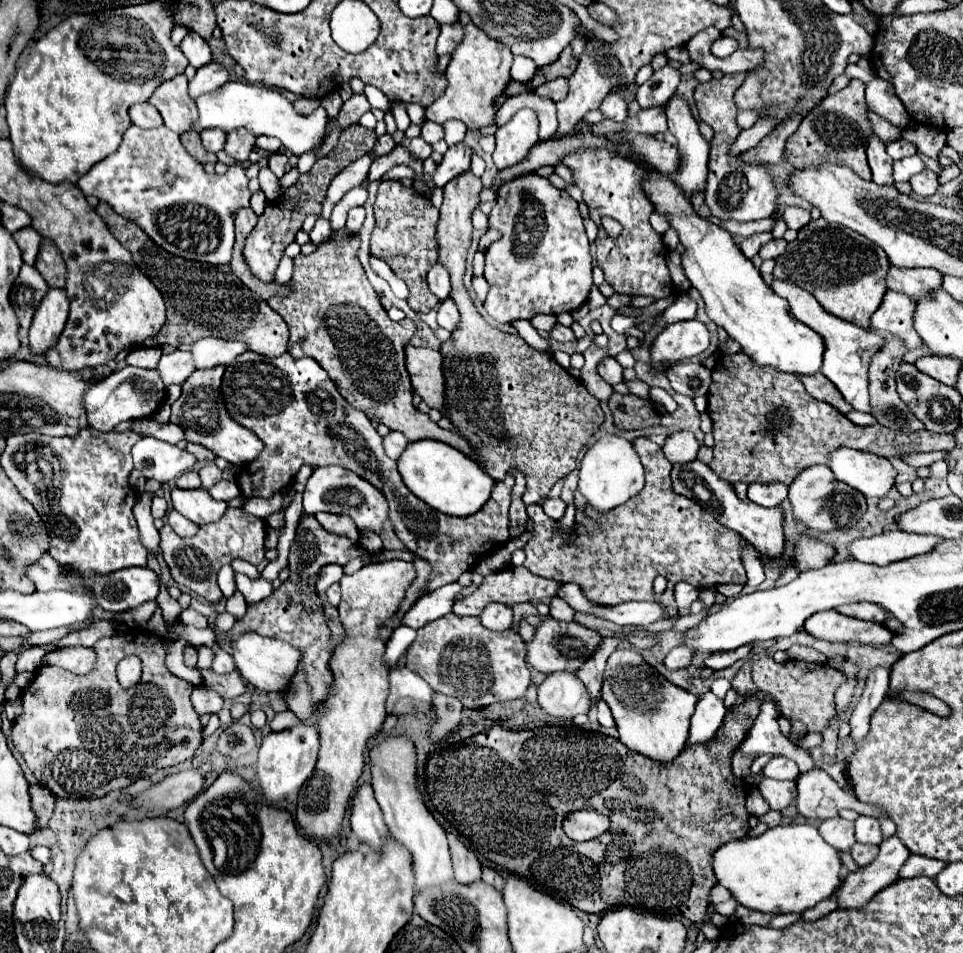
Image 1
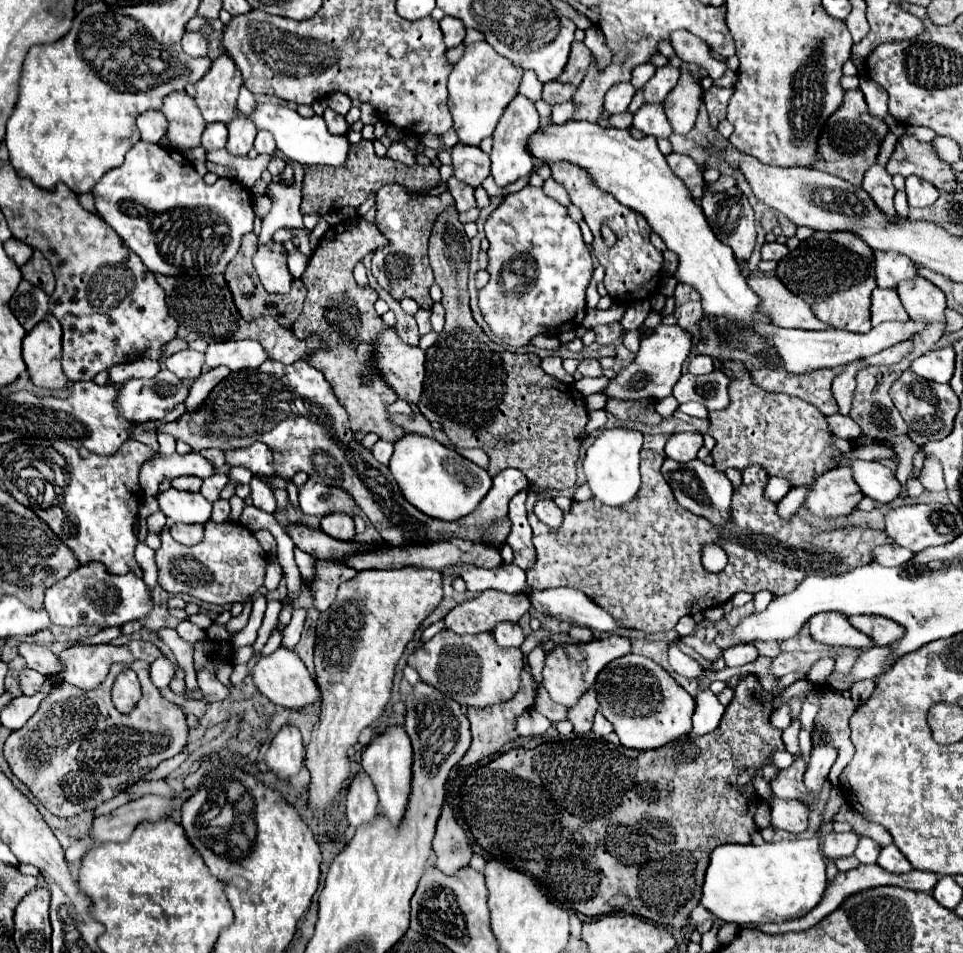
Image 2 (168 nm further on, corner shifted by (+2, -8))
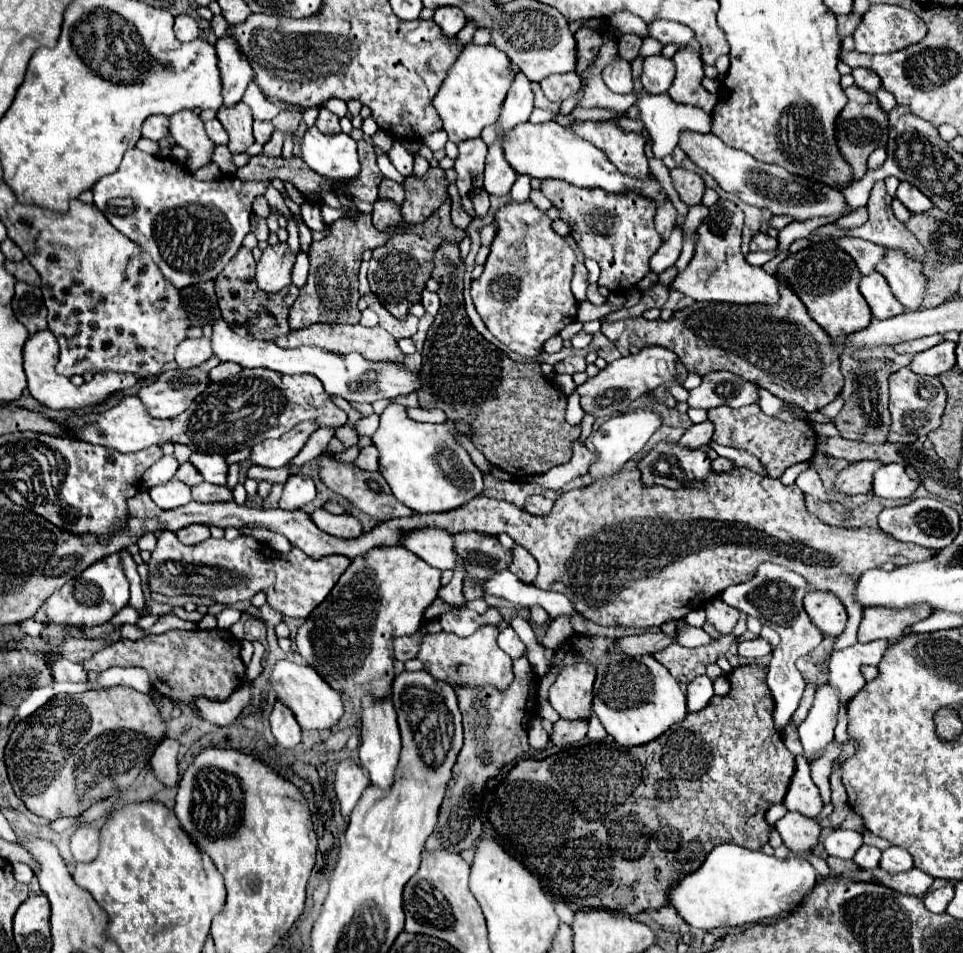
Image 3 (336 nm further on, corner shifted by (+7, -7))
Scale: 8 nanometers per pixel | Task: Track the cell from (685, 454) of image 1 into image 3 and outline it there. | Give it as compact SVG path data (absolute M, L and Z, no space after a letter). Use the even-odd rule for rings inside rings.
M709 420L701 422L701 424L693 424L689 430L685 430L685 434L679 438L677 446L687 446L687 448L699 448L703 444L709 444L713 436L713 424Z

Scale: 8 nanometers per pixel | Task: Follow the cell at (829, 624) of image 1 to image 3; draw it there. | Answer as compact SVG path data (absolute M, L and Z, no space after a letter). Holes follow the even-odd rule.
M809 592L803 600L811 622L825 636L841 636L847 624L847 612L841 600L831 592Z

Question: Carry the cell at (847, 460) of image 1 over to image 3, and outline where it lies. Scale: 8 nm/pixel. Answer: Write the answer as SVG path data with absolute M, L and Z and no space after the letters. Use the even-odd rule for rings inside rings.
M885 464L873 476L873 494L879 498L907 498L917 486L919 482L911 480L901 464Z

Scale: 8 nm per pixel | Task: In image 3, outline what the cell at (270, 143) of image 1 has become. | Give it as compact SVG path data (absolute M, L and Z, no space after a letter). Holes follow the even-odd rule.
M253 120L253 136L255 136L255 142L259 144L265 144L271 134L273 134L275 126L271 122L261 122L261 120Z

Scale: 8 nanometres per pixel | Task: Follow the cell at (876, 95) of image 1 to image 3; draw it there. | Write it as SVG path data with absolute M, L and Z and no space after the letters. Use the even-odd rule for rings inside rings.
M855 68L853 70L853 78L855 78L855 86L859 86L861 90L865 90L867 94L877 94L877 90L881 88L881 80L875 72L867 70L867 68Z

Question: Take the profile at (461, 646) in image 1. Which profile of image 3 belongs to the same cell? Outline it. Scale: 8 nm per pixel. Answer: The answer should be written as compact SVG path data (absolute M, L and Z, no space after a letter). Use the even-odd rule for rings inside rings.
M481 626L473 636L459 638L449 632L439 632L439 634L425 634L417 660L423 662L425 670L441 682L447 682L451 686L493 686L497 690L509 688L513 682L513 668L511 668L511 658L497 646L497 626ZM507 674L511 676L507 684Z

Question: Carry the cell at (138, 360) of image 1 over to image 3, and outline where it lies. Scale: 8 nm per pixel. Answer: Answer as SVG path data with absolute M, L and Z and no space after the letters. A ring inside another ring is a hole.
M41 330L41 332L27 338L27 342L23 346L23 368L25 368L27 380L29 380L29 392L37 402L41 402L49 408L59 408L59 410L71 408L73 410L73 408L85 408L85 406L101 404L109 396L109 392L131 388L137 382L137 378L133 374L97 372L87 386L73 386L67 376L61 376L55 372L57 358L59 358L59 344L57 344L57 338L53 338L51 330Z

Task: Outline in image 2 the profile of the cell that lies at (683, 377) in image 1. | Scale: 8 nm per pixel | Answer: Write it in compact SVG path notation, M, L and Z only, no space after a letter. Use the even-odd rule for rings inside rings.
M718 369L698 377L692 373L684 373L680 381L674 385L674 397L678 399L678 403L696 401L704 405L708 411L718 411L726 409L730 403L728 385L730 379Z

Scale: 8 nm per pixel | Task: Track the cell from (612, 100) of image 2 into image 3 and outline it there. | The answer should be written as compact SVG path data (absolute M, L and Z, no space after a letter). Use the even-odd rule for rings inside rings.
M623 58L613 60L605 70L603 70L603 82L607 84L609 90L615 94L631 94L633 92L633 80L631 80L631 64Z

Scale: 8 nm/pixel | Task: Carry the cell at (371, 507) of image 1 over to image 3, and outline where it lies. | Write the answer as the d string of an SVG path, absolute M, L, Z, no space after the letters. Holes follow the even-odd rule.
M293 474L285 488L283 488L283 496L279 500L279 508L283 510L297 510L305 504L309 504L315 498L315 484L309 476L303 474Z

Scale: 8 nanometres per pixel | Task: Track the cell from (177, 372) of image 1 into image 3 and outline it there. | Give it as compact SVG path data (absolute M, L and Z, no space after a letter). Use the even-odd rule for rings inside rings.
M187 338L175 350L175 364L179 370L195 368L213 356L209 338Z

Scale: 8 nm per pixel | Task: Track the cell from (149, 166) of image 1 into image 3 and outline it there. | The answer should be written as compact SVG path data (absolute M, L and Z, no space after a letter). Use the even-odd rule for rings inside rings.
M131 148L125 152L117 172L99 178L91 190L95 206L103 212L103 216L121 234L139 244L175 288L185 288L191 284L215 280L223 266L237 254L243 238L249 234L251 204L255 196L265 194L265 186L267 182L241 182L235 176L201 182L173 158L157 158L153 154L141 152L139 148Z

